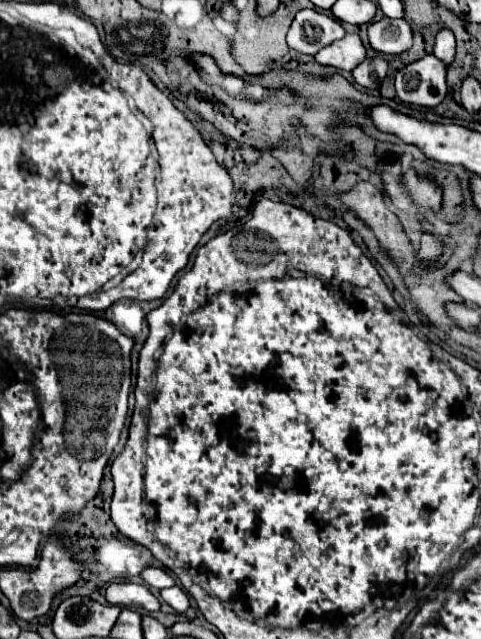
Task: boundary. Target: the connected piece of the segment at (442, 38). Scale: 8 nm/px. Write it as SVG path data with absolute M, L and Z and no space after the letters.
M439 29L435 35L435 47L433 53L443 61L443 63L451 63L455 57L455 35L451 29Z

